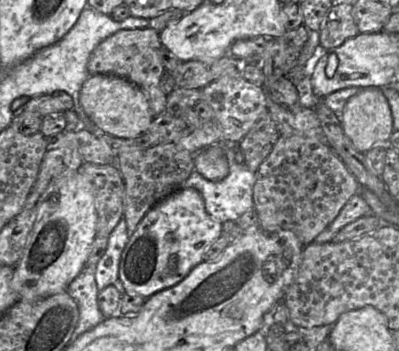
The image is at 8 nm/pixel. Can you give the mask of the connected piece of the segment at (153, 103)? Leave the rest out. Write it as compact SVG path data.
M122 29L100 42L90 55L87 69L90 75L113 74L139 86L147 95L152 114L166 111L167 95L161 89L164 65L161 57L162 44L155 29Z

